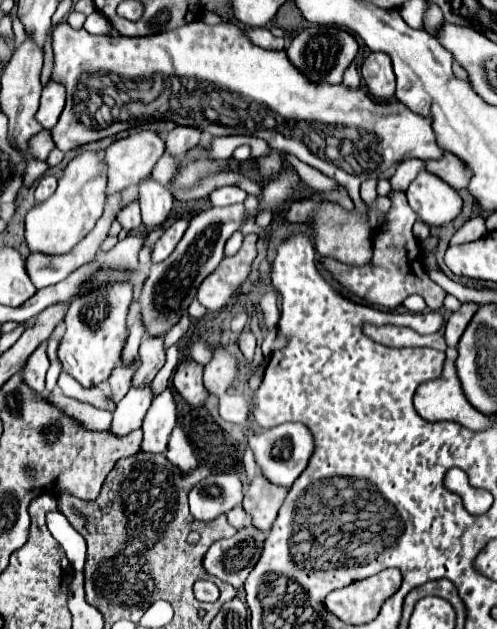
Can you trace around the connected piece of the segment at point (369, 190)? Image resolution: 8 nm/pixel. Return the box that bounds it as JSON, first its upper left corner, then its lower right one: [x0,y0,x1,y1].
[360,180,377,204]

